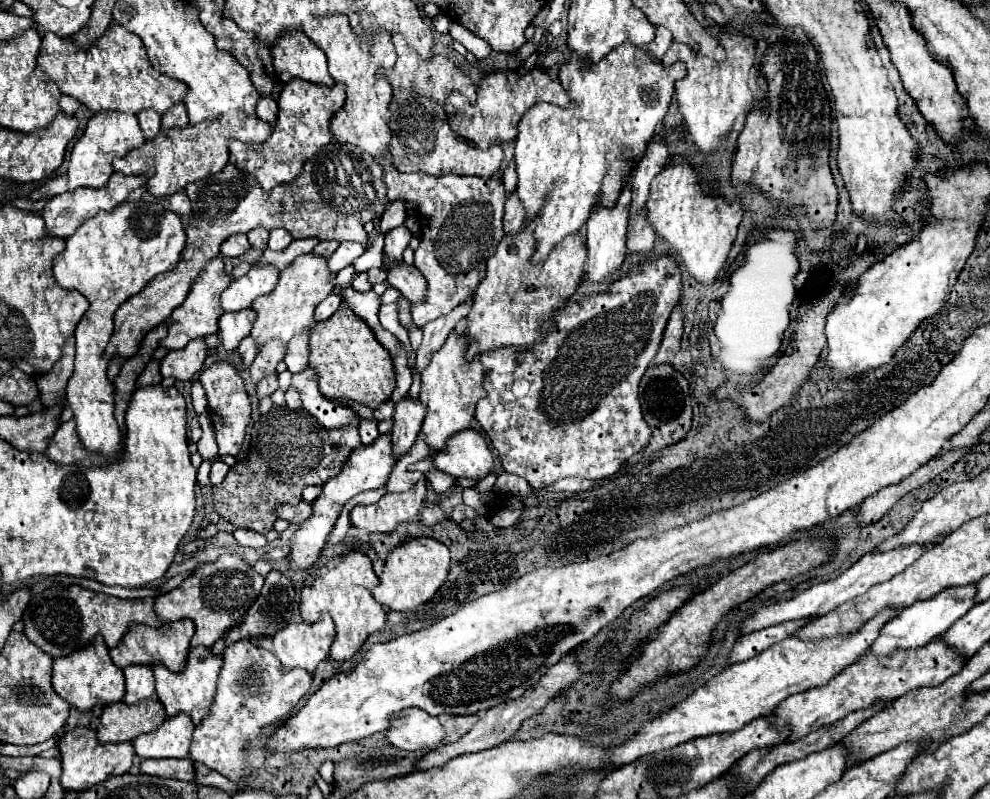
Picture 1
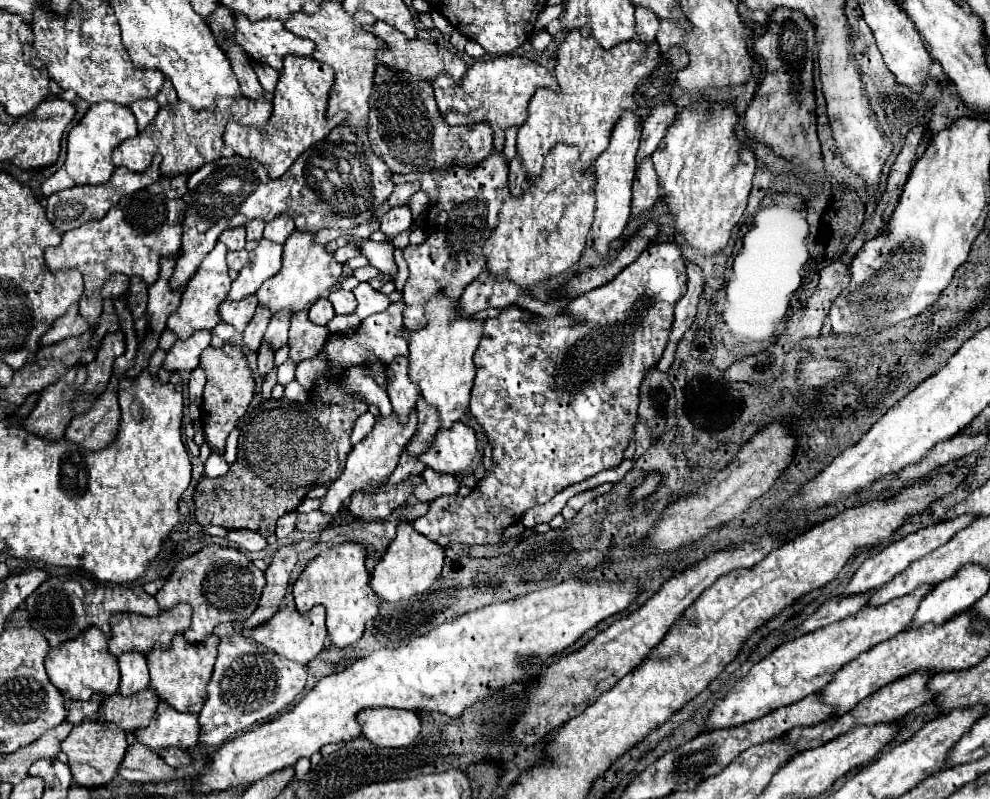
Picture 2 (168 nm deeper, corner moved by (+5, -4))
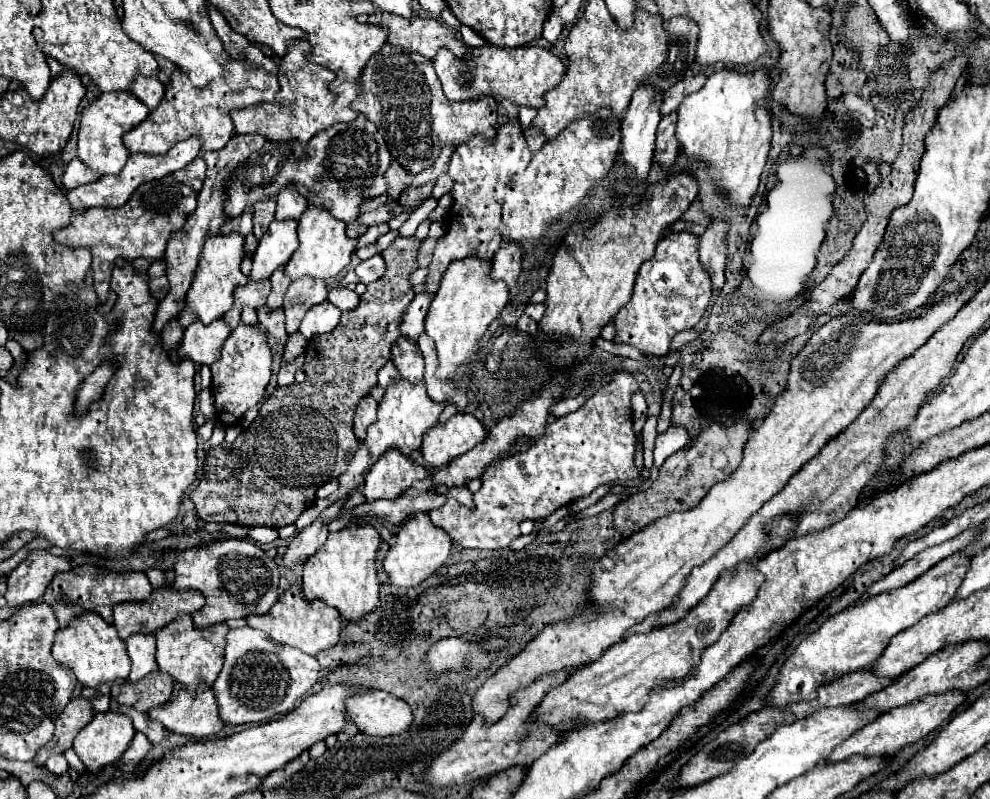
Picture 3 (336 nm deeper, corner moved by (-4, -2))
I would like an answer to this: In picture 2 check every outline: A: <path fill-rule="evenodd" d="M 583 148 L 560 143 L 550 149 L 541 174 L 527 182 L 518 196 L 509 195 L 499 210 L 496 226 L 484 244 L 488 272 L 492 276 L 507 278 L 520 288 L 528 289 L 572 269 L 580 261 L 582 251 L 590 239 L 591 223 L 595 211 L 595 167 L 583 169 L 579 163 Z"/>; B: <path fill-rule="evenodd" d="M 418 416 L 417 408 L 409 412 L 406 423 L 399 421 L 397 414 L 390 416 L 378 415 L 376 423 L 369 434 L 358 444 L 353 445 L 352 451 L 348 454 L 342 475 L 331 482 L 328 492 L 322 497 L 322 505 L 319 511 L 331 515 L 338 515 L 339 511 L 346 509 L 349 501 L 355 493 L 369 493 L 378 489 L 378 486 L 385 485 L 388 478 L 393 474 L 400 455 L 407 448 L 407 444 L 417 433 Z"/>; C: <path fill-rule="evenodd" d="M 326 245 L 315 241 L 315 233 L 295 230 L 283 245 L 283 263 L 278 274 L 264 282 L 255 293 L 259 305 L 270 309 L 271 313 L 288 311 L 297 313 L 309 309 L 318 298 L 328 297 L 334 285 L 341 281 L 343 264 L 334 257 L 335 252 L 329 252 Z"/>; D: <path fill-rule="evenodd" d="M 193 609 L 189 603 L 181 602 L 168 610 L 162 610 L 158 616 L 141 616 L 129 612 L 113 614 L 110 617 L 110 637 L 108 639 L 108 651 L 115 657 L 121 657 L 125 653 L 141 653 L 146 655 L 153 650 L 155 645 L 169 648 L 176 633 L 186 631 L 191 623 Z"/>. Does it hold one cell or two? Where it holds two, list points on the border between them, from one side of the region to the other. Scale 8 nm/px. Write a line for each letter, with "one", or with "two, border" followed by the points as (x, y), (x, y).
A: one
B: one
C: one
D: one

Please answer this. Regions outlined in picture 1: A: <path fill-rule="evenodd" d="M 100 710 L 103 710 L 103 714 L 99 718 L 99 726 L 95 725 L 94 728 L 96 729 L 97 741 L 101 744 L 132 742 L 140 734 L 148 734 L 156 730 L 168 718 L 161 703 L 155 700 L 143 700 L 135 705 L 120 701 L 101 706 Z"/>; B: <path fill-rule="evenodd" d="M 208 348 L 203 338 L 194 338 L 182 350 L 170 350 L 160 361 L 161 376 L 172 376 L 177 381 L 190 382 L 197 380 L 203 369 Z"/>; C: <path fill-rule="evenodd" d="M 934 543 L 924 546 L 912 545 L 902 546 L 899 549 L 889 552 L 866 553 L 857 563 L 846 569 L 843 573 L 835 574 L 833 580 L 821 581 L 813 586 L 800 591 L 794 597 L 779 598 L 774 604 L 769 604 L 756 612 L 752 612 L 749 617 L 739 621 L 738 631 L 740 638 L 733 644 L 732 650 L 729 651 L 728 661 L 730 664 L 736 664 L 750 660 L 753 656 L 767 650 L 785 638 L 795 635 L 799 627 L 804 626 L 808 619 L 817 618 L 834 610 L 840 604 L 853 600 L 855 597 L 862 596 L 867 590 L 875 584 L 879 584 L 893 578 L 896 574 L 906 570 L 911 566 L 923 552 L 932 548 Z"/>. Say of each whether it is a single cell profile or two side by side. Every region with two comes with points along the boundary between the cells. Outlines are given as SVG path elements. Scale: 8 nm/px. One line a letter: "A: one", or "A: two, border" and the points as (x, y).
A: one
B: one
C: two, border (807, 619), (783, 621), (740, 635)

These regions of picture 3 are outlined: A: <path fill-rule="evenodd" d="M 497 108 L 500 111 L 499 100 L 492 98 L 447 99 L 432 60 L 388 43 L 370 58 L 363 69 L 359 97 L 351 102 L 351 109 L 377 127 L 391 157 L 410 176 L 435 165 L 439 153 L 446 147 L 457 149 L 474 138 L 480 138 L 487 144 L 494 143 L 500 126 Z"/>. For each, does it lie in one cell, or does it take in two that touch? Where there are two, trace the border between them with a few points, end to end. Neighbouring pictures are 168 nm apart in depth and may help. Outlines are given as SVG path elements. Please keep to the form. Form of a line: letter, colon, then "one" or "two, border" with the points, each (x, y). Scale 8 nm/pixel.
A: one

